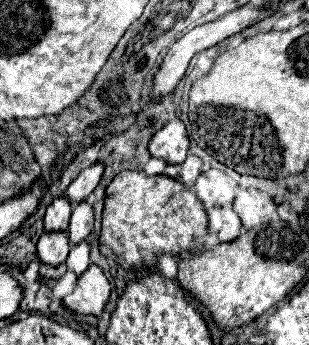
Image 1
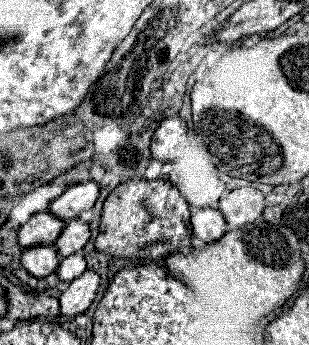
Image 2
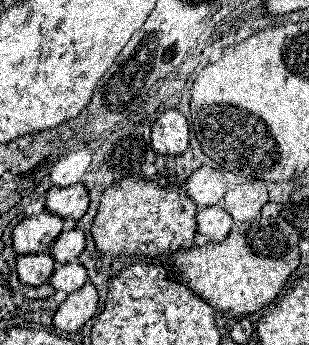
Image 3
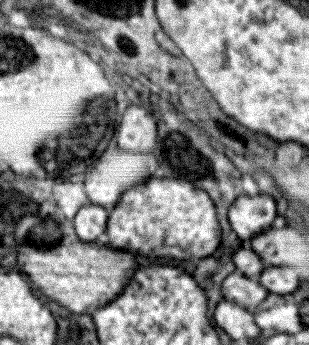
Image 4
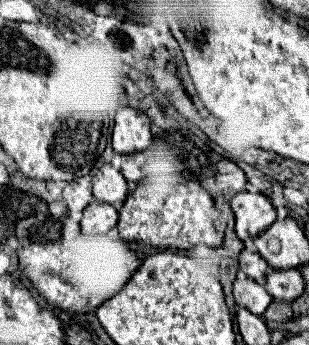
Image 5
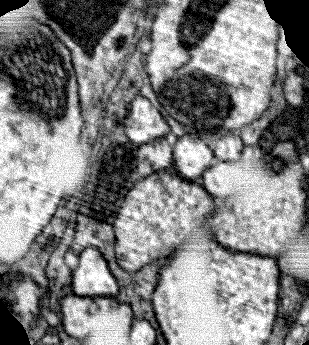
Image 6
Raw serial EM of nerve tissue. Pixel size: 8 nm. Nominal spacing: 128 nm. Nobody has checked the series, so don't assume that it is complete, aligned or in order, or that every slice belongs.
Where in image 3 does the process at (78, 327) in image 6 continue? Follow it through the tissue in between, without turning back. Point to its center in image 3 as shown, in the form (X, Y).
(36, 235)

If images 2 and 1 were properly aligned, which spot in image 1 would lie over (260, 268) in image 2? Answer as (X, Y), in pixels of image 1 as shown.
(264, 262)

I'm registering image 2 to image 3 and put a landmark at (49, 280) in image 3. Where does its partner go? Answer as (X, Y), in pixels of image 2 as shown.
(50, 281)

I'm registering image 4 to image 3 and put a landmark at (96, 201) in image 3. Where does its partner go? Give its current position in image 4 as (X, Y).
(215, 207)

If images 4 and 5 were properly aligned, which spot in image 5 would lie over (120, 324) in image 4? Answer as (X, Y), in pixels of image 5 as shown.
(126, 319)

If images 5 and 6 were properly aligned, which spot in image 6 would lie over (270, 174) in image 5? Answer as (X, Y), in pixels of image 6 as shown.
(60, 237)

